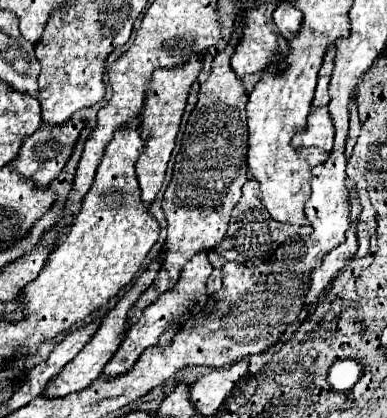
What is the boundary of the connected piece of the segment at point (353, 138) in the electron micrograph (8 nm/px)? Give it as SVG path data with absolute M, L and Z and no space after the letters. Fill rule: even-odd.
M351 102L351 122L349 122L349 138L347 138L347 148L345 148L345 154L347 158L351 156L353 152L353 146L359 138L359 130L361 130L361 122L359 122L359 116L357 116L357 102Z

